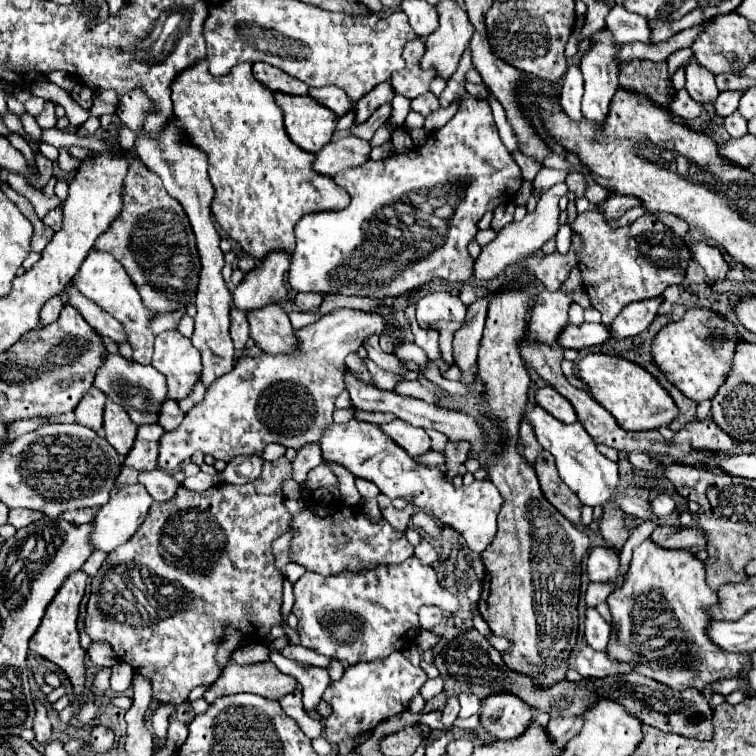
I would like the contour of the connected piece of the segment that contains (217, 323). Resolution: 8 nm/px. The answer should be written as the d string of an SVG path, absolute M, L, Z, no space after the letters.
M171 119L167 123L167 127L159 133L157 139L137 135L135 145L137 145L135 151L137 151L139 159L151 171L155 171L161 177L167 193L183 205L183 209L189 217L191 229L195 233L195 239L197 239L197 251L199 251L199 257L201 257L201 273L199 273L199 287L197 287L197 295L195 295L195 305L197 305L195 333L193 333L191 341L201 351L203 371L201 371L199 381L205 387L209 387L215 379L219 379L221 375L225 375L233 369L235 347L233 347L231 337L229 337L231 293L227 291L227 287L223 283L223 277L221 277L221 269L223 269L225 261L223 261L223 253L219 249L219 233L213 225L211 209L209 209L211 199L213 199L213 187L209 183L209 177L207 177L207 155L201 149L195 149L191 143L183 141L183 135L179 133L179 127L175 125L175 119Z

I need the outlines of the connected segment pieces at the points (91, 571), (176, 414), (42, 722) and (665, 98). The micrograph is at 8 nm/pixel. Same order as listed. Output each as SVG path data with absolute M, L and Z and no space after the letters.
M94 550L85 564L82 566L81 570L88 576L94 577L103 564L103 561L105 561L107 555L108 554L105 552Z
M165 399L165 401L163 401L163 407L159 409L159 425L161 425L165 431L173 431L181 421L183 421L183 413L179 411L177 401Z
M35 703L37 707L37 715L35 715L35 723L33 723L33 731L35 731L35 741L45 745L51 741L51 735L53 735L53 727L49 723L49 717L47 717L47 711L45 711L45 705L43 703Z
M633 59L629 63L621 63L619 85L623 89L633 89L659 105L667 105L671 99L667 93L667 83L665 61L653 63L645 59Z

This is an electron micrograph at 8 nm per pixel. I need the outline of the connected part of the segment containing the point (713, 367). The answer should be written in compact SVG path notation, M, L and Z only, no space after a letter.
M689 309L677 323L665 325L651 343L653 363L665 373L665 377L695 403L713 399L719 385L725 383L731 371L733 351L737 347L737 329L707 309Z

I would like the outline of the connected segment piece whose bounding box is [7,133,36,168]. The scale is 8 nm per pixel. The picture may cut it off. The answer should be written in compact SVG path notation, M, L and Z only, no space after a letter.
M9 133L9 137L7 137L7 139L17 147L17 151L20 151L23 154L29 166L31 168L36 168L34 153L29 145L25 143L19 135L13 135L13 133Z

